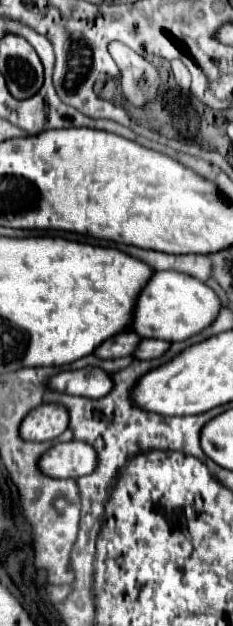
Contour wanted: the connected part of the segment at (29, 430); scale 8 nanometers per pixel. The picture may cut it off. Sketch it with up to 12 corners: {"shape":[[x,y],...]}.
{"shape":[[41,404],[21,422],[29,442],[53,440],[69,426],[61,404]]}

